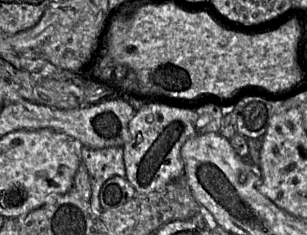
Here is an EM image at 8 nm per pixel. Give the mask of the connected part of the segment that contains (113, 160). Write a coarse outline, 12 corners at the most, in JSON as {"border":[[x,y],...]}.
{"border":[[78,146],[90,178],[92,210],[100,215],[99,193],[114,176],[125,178],[123,148]]}

